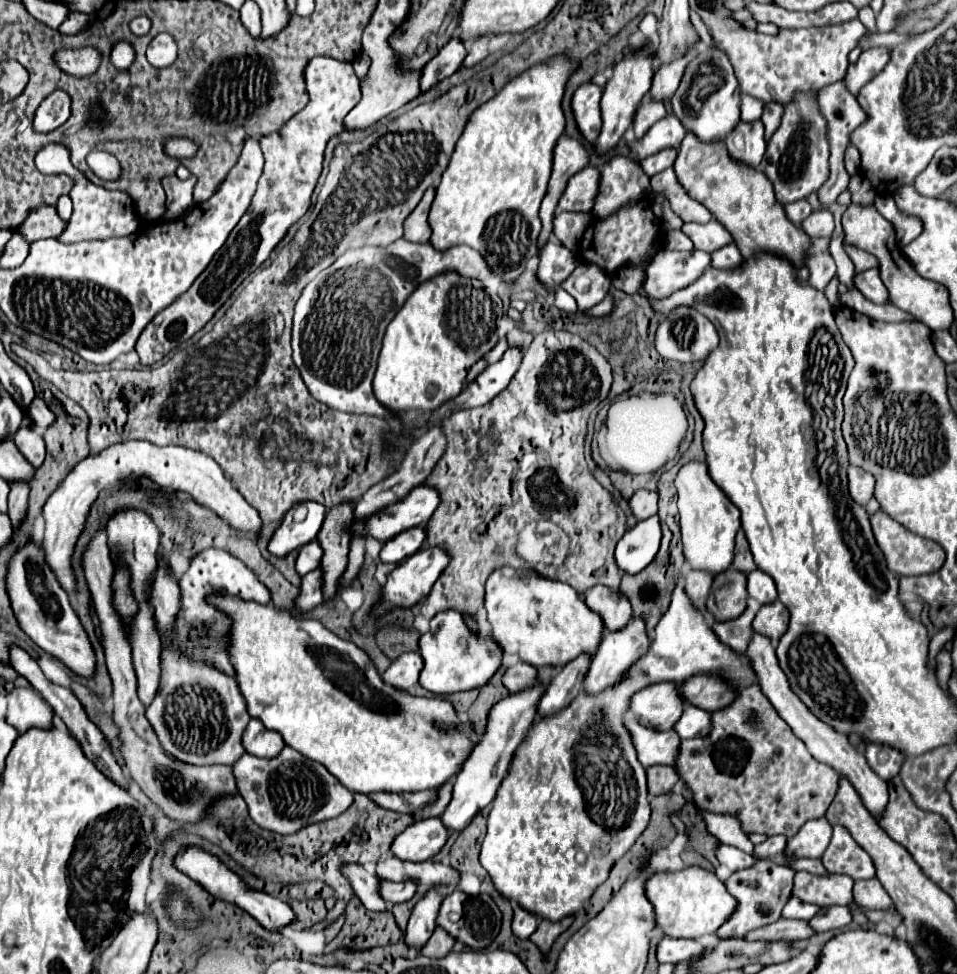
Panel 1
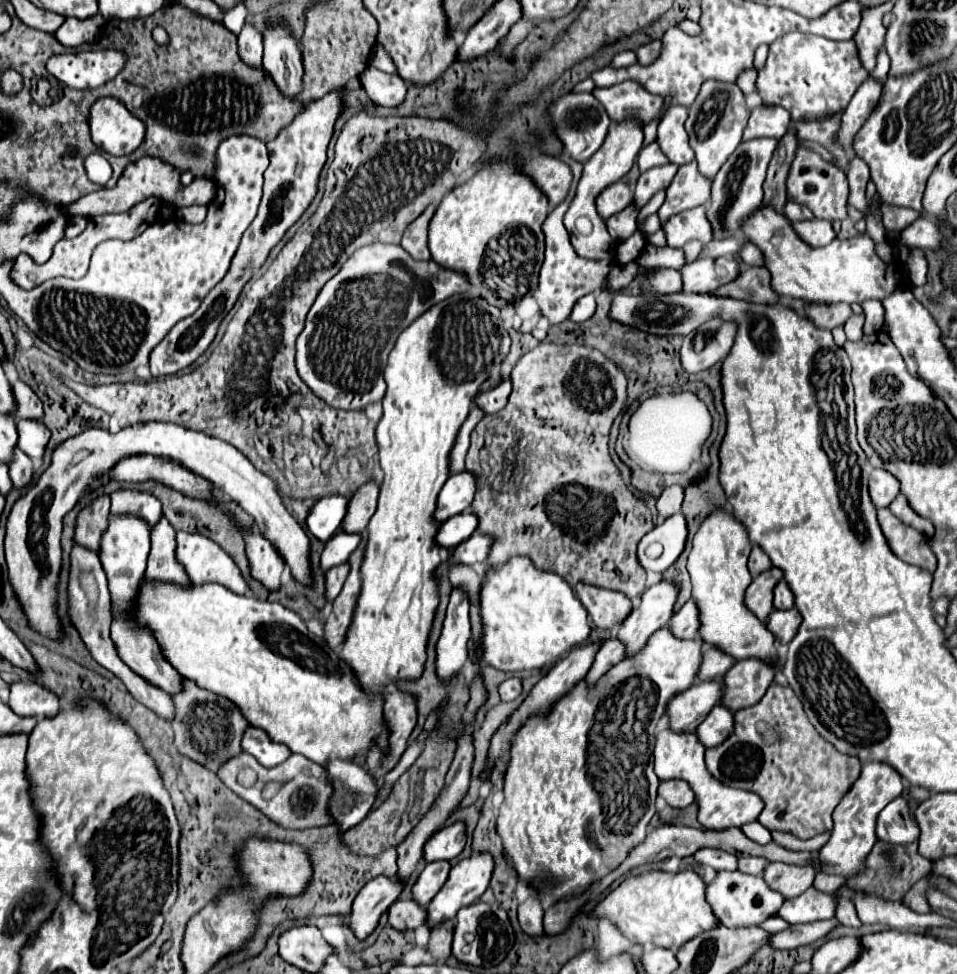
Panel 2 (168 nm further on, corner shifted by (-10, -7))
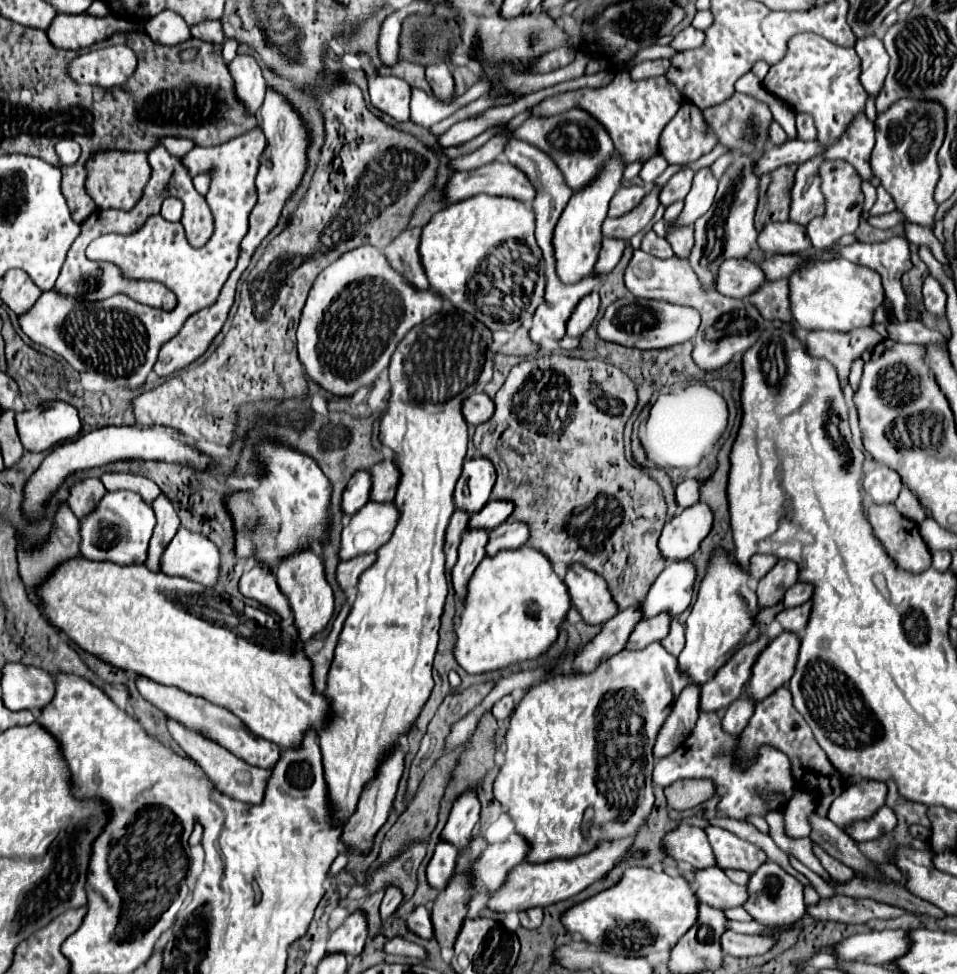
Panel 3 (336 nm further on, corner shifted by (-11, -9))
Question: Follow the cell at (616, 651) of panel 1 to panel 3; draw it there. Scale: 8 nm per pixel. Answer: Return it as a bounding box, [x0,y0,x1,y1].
[638,561,696,621]

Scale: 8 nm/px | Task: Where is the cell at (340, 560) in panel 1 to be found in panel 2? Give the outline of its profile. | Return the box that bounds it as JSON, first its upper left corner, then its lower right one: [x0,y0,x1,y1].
[343,479,379,533]

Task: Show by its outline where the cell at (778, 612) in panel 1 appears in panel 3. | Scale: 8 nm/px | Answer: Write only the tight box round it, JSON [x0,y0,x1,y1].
[776,601,810,633]

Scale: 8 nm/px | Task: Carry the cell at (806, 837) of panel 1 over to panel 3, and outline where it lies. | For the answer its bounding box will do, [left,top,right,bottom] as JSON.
[744,861,806,925]

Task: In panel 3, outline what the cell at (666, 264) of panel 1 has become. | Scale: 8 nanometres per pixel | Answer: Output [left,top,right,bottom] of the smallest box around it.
[712,259,766,299]

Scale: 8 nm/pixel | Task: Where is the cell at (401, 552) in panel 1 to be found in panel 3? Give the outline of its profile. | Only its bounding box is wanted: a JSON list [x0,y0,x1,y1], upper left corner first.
[468,501,512,531]

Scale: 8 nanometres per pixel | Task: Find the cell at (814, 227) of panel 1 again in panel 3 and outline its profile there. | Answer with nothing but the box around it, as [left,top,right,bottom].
[758,221,812,255]

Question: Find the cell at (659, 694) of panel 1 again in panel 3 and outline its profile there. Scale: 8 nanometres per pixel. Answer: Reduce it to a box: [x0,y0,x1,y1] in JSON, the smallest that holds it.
[700,633,768,711]

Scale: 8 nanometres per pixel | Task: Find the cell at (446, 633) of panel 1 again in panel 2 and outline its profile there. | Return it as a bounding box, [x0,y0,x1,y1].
[437,587,469,679]

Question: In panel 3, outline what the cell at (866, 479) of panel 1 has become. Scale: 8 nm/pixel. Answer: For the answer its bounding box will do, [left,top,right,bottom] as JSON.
[864,465,902,505]

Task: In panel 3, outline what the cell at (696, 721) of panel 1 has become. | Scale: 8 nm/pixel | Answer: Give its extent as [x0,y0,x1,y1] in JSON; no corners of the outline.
[722,697,754,735]

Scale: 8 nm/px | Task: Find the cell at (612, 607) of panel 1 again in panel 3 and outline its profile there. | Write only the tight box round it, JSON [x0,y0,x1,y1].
[566,567,618,625]

